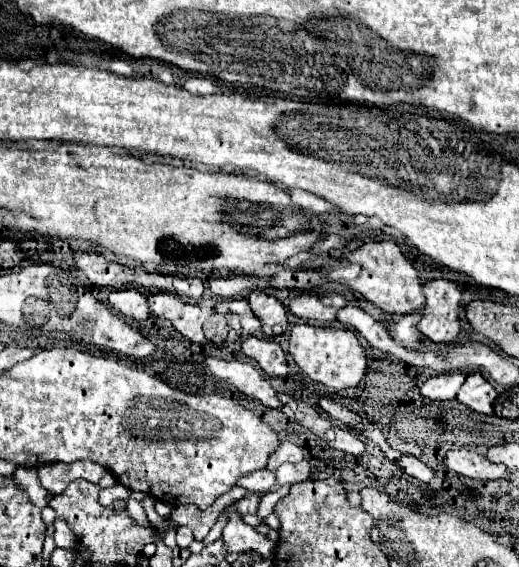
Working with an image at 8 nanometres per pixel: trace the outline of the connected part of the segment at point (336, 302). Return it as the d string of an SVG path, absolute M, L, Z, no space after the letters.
M302 293L290 301L288 311L300 319L330 323L336 319L338 309L342 307L346 307L346 299L342 295L334 293L332 297L318 297L314 293Z

